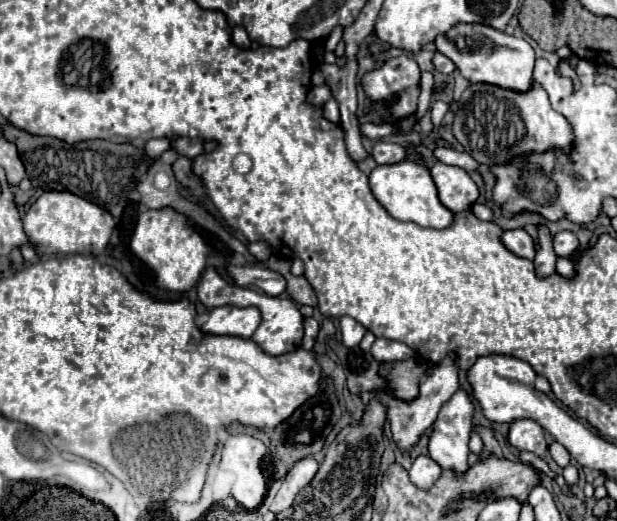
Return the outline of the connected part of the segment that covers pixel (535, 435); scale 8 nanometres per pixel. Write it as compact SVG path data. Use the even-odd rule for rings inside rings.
M516 419L510 423L508 443L520 451L532 451L542 457L548 451L544 429L532 419Z

